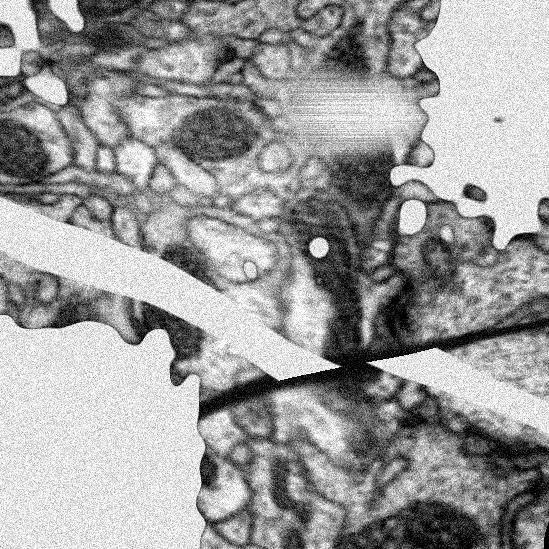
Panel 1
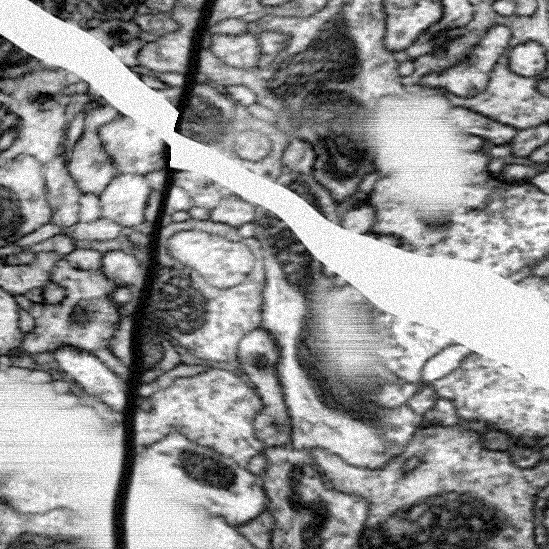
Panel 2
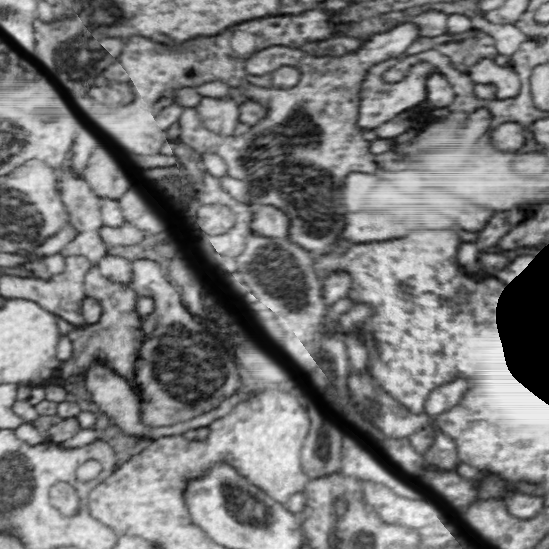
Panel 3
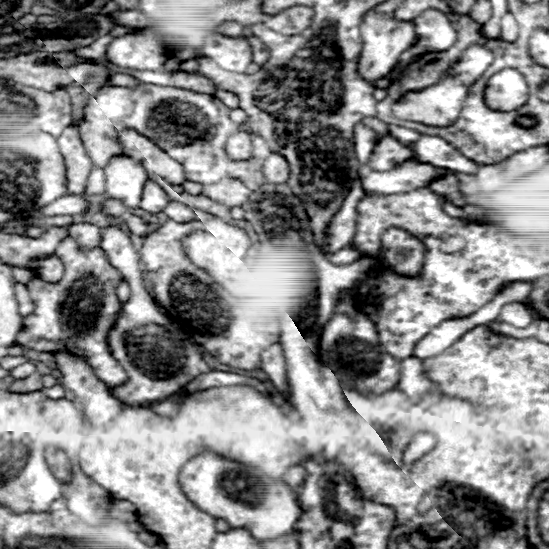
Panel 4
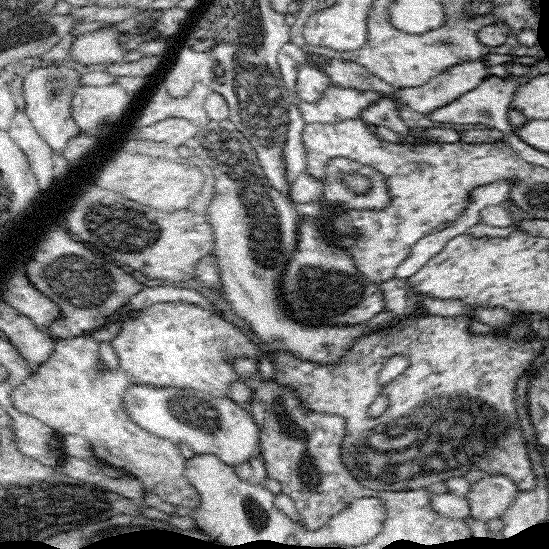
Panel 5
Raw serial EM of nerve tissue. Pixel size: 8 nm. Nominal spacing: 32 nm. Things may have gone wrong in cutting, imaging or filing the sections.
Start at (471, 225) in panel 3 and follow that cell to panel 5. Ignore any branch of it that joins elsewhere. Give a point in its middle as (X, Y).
(344, 75)

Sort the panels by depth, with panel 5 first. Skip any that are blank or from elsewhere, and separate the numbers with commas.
5, 4, 1, 2, 3

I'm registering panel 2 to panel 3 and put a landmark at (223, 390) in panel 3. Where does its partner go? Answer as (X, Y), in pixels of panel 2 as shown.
(161, 364)

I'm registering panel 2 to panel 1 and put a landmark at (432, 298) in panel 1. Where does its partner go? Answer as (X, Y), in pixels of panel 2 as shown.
(436, 249)

